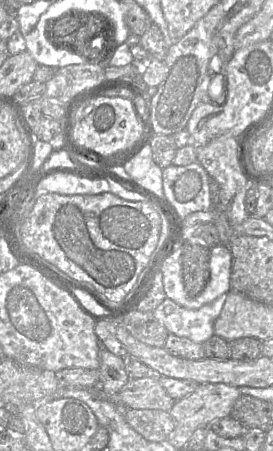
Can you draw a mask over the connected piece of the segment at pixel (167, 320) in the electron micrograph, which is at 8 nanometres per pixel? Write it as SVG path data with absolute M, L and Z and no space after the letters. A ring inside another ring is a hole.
M227 293L198 309L187 309L167 298L153 311L169 333L203 344L214 335L214 323L225 304Z

